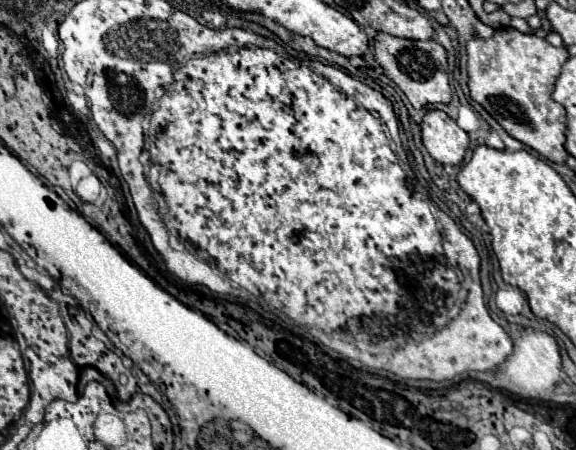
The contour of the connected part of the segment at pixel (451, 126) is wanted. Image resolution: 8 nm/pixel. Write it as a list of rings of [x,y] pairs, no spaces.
[[[428,111],[420,123],[422,143],[432,159],[444,165],[458,165],[468,147],[468,133],[462,131],[454,119],[444,111]]]

